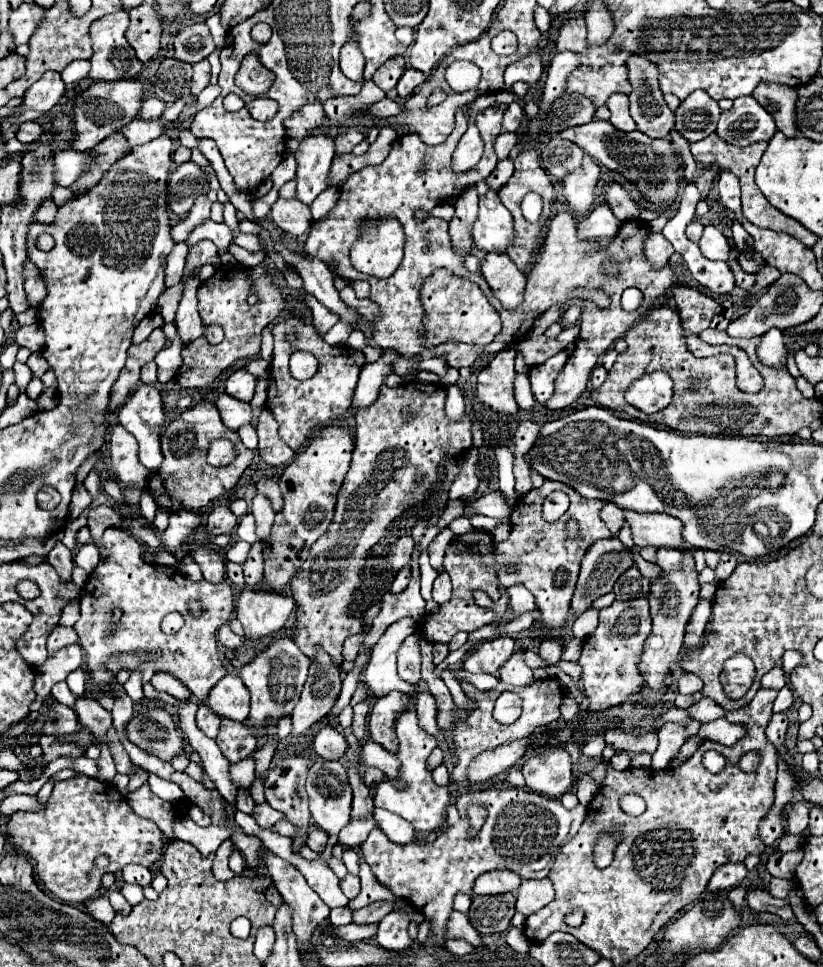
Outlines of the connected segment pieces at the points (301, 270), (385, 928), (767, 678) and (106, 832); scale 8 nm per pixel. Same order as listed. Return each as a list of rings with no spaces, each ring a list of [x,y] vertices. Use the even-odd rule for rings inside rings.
[[[274,242],[274,251],[279,253],[288,264],[292,264],[298,274],[304,280],[304,290],[314,294],[330,312],[338,314],[340,320],[348,322],[352,328],[356,328],[360,324],[360,314],[356,308],[350,308],[340,296],[338,290],[334,288],[334,276],[330,272],[330,268],[322,262],[322,260],[308,260],[300,254],[288,252],[288,250],[280,242]]]
[[[390,912],[378,926],[378,934],[376,934],[376,942],[380,946],[386,946],[390,950],[404,950],[412,944],[406,928],[408,928],[410,920],[406,914],[402,912]]]
[[[780,662],[774,666],[767,674],[762,676],[762,682],[760,682],[760,686],[764,686],[764,688],[772,688],[772,690],[780,690],[780,688],[784,687],[784,672],[782,672],[782,666],[780,666]]]
[[[78,774],[70,780],[56,781],[46,810],[36,814],[19,811],[8,820],[8,836],[14,850],[32,858],[42,884],[68,904],[98,898],[102,888],[100,880],[106,872],[118,872],[126,864],[152,866],[162,858],[164,850],[160,828],[136,816],[118,788],[92,778],[90,790],[88,780],[88,776]],[[150,846],[154,846],[156,852],[146,852]],[[98,854],[110,856],[110,866],[106,870],[96,868],[94,858]]]

